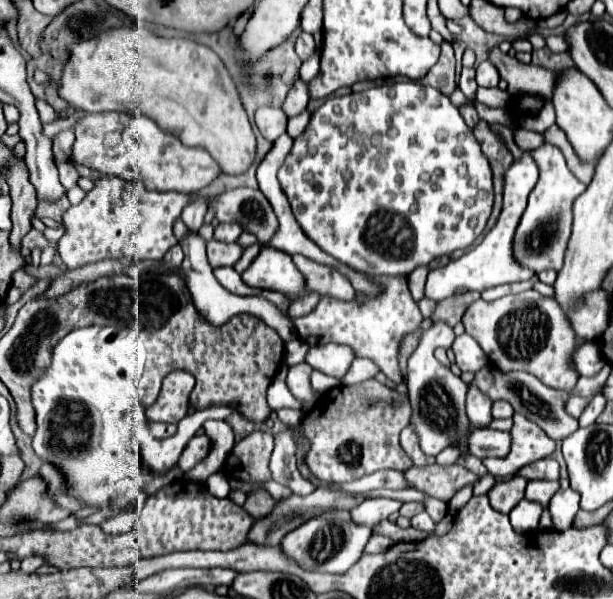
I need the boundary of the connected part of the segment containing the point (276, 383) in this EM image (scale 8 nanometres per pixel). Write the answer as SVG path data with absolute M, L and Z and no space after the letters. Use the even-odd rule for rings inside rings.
M273 380L273 384L267 390L267 404L271 410L281 410L281 408L299 408L301 404L295 400L295 396L289 392L287 384L283 380Z

